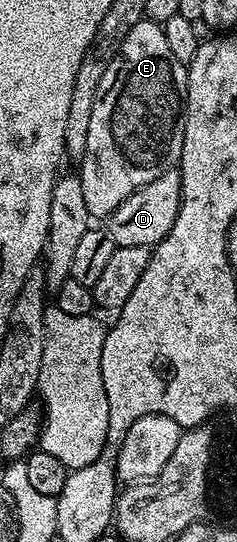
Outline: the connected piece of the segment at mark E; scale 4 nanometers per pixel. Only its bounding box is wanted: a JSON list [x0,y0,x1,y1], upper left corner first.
[77,20,187,220]

